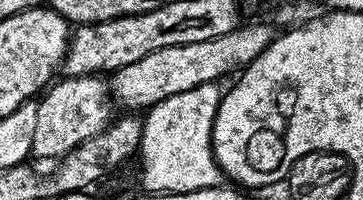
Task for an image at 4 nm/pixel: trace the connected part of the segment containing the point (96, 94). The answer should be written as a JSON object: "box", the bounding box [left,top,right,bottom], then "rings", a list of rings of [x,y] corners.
{"box":[31,74,112,159],"rings":[[[88,74],[61,79],[48,87],[41,96],[42,101],[36,105],[38,118],[31,154],[38,159],[64,157],[81,143],[100,134],[112,121],[110,87],[103,78]]]}

